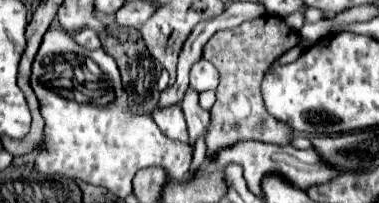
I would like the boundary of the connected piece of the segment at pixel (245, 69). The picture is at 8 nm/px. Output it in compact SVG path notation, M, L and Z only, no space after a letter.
M221 30L211 36L203 48L203 58L213 62L221 74L217 86L217 102L211 108L211 128L205 134L207 152L217 154L221 148L241 140L259 140L271 144L291 144L293 130L275 120L263 106L259 86L269 66L297 44L297 34L237 34L237 30Z

